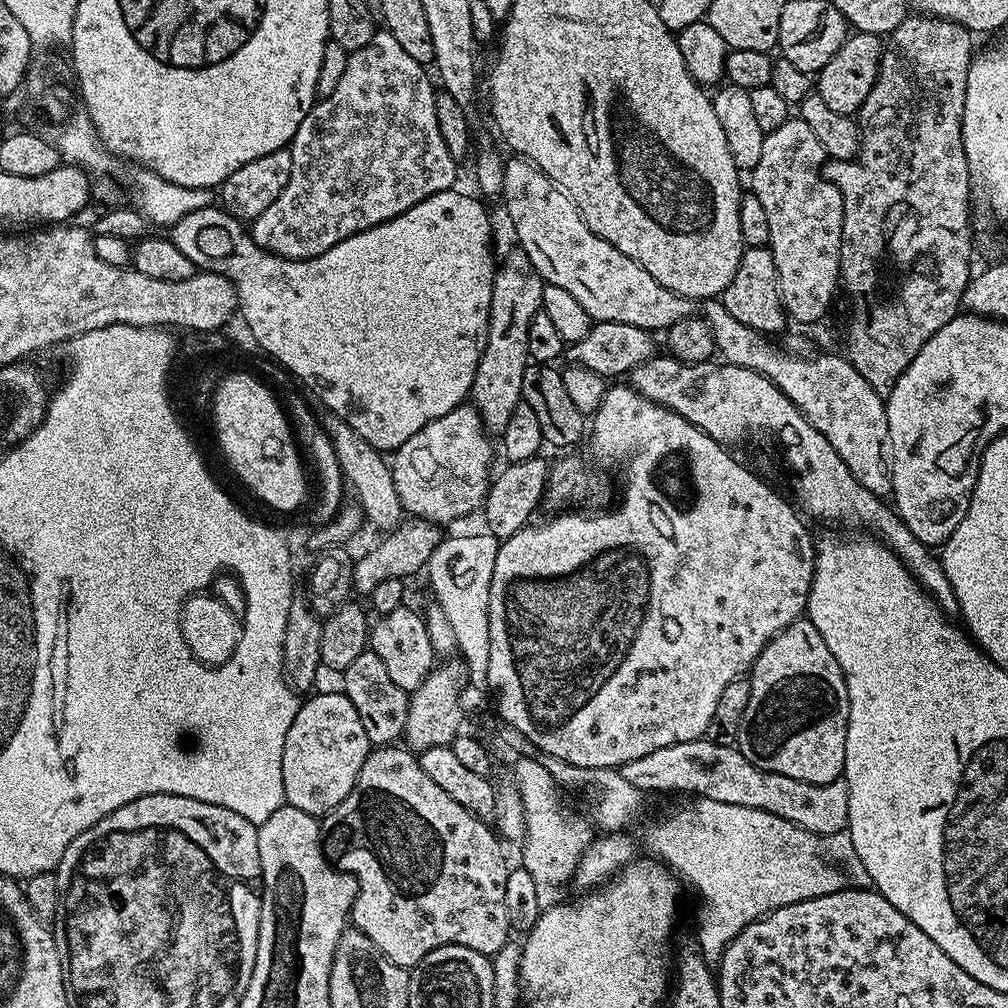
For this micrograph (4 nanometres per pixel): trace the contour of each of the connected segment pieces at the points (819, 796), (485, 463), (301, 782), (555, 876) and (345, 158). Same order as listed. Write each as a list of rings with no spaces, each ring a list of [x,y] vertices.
[[[707,738],[662,746],[662,750],[653,750],[642,758],[634,758],[634,762],[626,762],[618,771],[642,794],[696,792],[692,794],[699,794],[706,800],[730,802],[734,806],[750,806],[754,810],[778,814],[778,818],[786,818],[791,824],[819,836],[843,832],[848,827],[850,794],[843,778],[829,784],[807,784],[786,778],[786,774],[763,772],[742,755],[739,747],[715,744]]]
[[[461,406],[450,410],[450,414],[442,414],[442,418],[434,418],[418,434],[414,434],[402,446],[396,449],[390,460],[394,490],[398,490],[398,498],[402,502],[405,513],[417,520],[428,520],[437,526],[452,524],[463,516],[483,505],[488,497],[488,485],[494,475],[492,468],[492,444],[489,433],[484,431],[484,423],[480,415],[471,406]]]
[[[343,691],[324,692],[321,696],[309,695],[294,714],[294,722],[286,733],[286,746],[282,750],[282,786],[287,807],[297,808],[306,814],[323,818],[354,790],[354,782],[358,778],[358,770],[362,770],[362,762],[366,762],[370,745],[366,738],[366,730],[362,727],[362,718],[358,718],[358,710],[354,710],[354,702],[346,698]]]
[[[517,759],[516,784],[514,790],[520,795],[522,810],[526,818],[526,830],[522,847],[524,847],[524,860],[522,866],[530,870],[534,878],[534,887],[538,897],[540,909],[552,908],[565,899],[564,883],[571,881],[576,875],[576,867],[594,839],[593,825],[575,816],[564,809],[560,801],[561,789],[550,778],[550,770],[542,766],[542,762],[534,760]]]
[[[377,30],[362,50],[351,53],[334,94],[317,99],[306,118],[302,118],[302,126],[298,126],[290,145],[290,182],[269,208],[251,221],[252,241],[287,260],[309,260],[362,230],[410,210],[410,206],[418,206],[418,202],[436,192],[449,191],[455,185],[452,183],[458,161],[442,142],[434,110],[438,88],[428,72],[425,65],[414,62],[402,50],[387,30]]]

